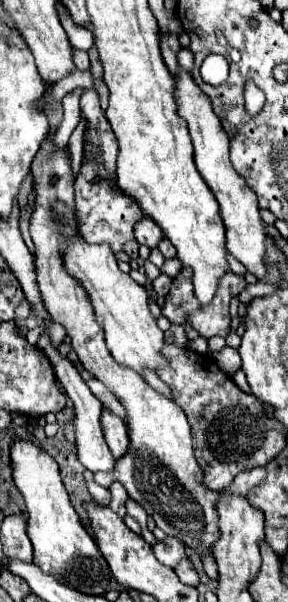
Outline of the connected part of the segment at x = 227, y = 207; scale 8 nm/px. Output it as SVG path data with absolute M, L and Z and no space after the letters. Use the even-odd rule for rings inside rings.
M179 68L179 74L175 74L175 102L177 102L177 114L187 122L189 134L195 146L195 164L201 172L203 180L215 194L219 202L219 214L225 224L225 238L227 238L227 250L247 268L247 272L261 278L265 274L265 228L263 220L259 216L259 204L255 192L247 188L243 178L235 172L229 160L229 136L223 130L217 114L213 112L211 100L203 90L193 82L191 74Z

